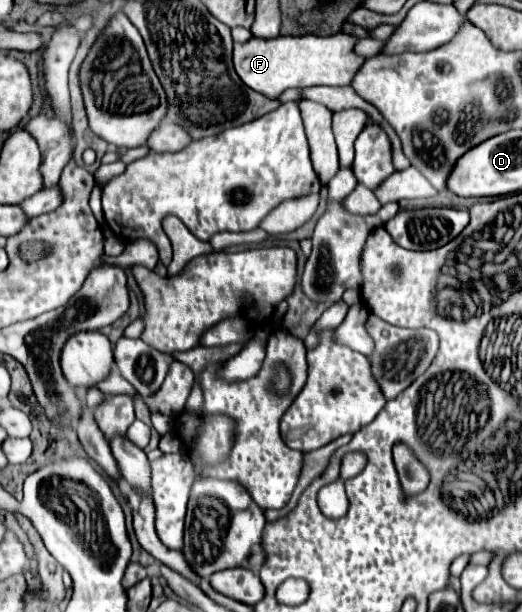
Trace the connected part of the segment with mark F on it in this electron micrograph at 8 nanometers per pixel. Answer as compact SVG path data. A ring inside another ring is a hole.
M346 32L334 36L276 36L270 40L250 38L246 44L234 44L234 68L246 86L278 98L286 88L308 86L350 86L352 78L364 64L364 56L354 52L356 38Z

